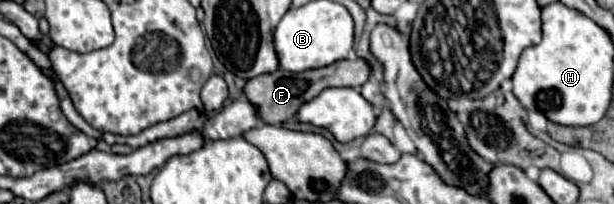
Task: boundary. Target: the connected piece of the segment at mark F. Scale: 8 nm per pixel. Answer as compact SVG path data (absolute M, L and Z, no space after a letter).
M355 58L355 60L339 60L333 62L329 66L323 68L315 68L315 70L305 70L299 74L287 72L287 70L277 70L273 74L261 74L253 80L247 82L245 86L245 94L251 102L257 102L257 106L261 106L261 120L269 122L269 124L283 124L287 120L291 120L299 108L309 102L311 98L315 98L317 94L321 94L325 88L331 86L351 86L351 88L361 88L371 74L371 66L363 58Z

